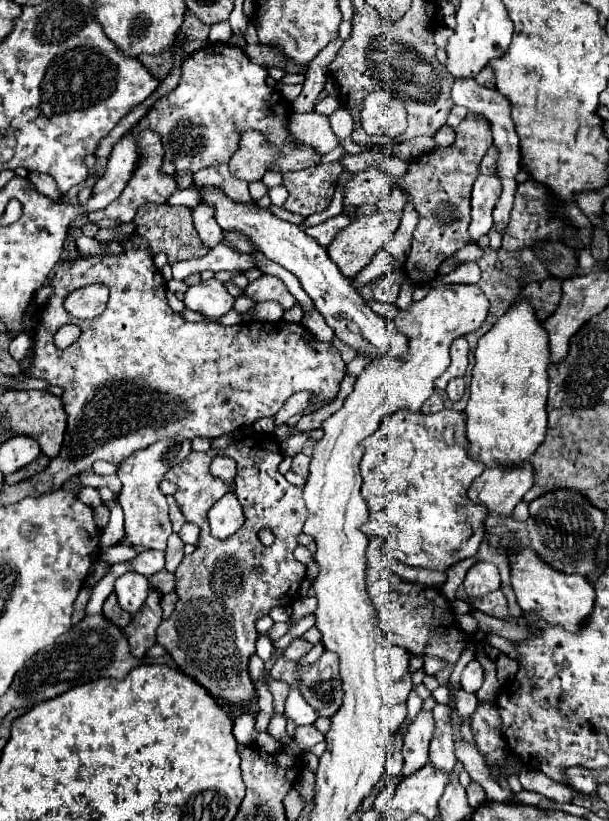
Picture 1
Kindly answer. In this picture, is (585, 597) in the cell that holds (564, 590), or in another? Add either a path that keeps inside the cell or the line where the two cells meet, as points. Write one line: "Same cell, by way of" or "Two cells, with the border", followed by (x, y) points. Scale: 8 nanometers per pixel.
Same cell, by way of (575, 596)

